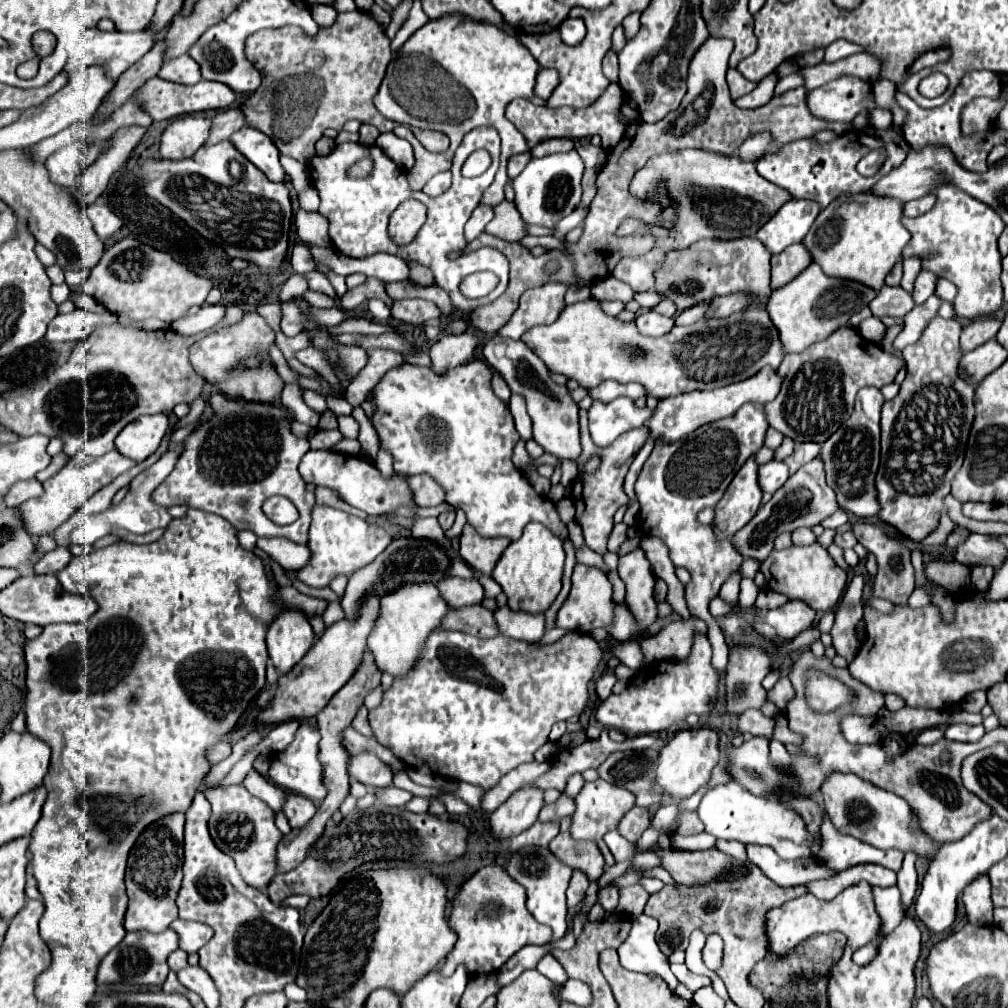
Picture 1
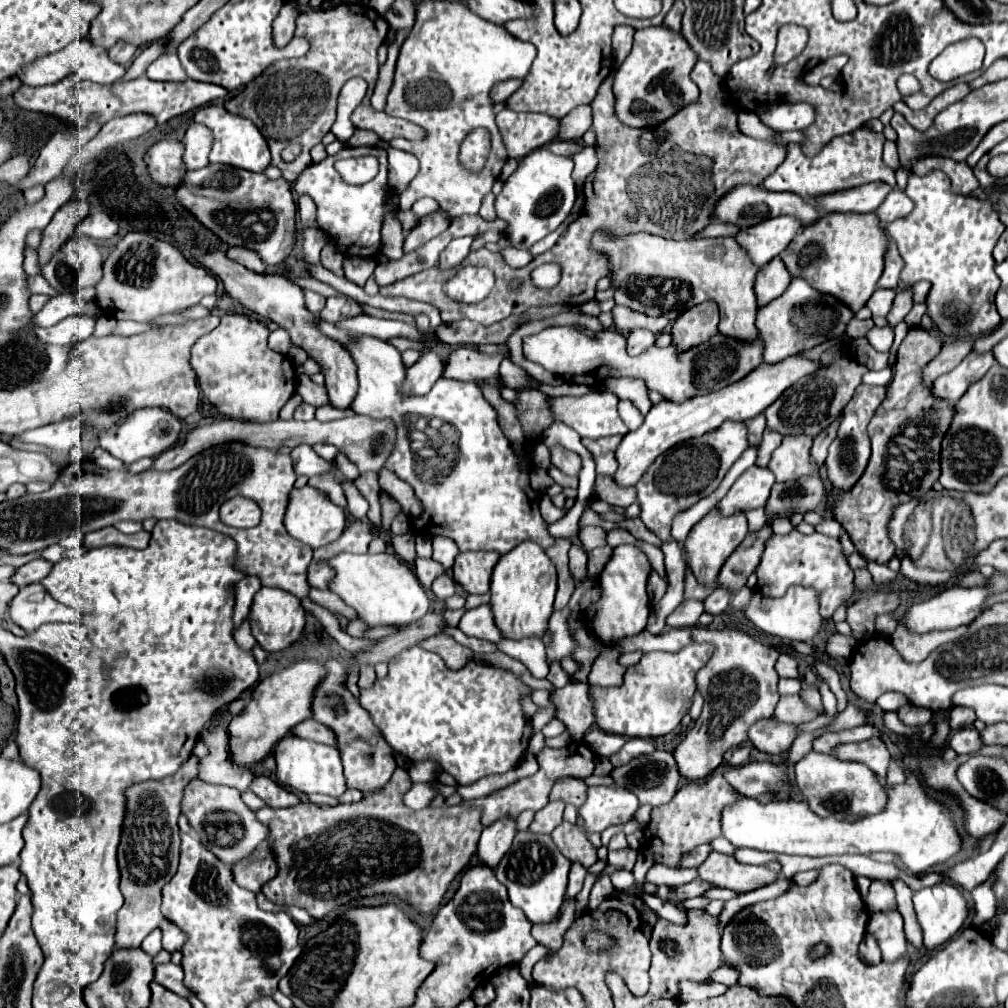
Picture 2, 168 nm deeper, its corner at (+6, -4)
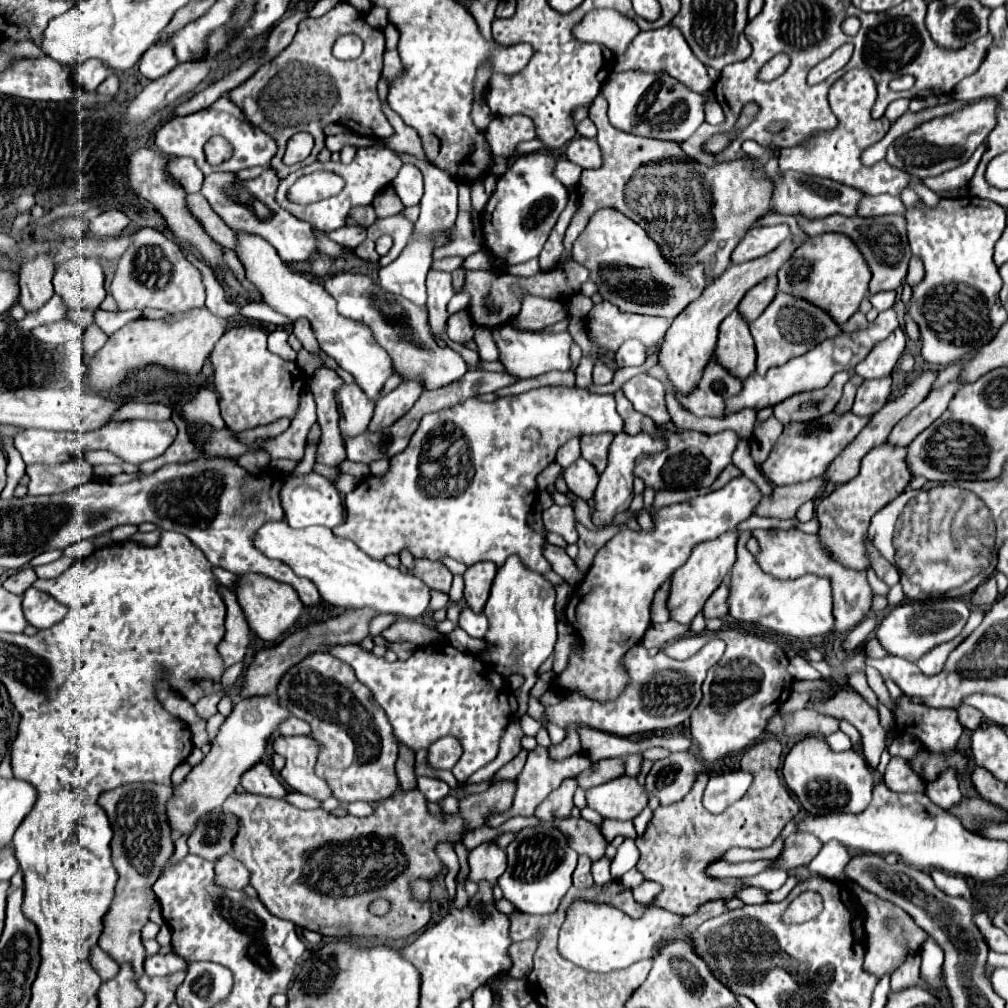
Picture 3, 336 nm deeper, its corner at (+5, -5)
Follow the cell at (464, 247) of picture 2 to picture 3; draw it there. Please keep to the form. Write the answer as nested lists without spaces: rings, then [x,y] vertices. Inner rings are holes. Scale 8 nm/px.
[[[429,271],[427,275],[427,309],[429,309],[429,325],[433,335],[443,335],[447,329],[447,303],[453,297],[451,273]]]

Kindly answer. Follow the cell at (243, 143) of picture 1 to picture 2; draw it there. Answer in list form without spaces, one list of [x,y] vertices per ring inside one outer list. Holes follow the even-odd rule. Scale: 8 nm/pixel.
[[[214,104],[214,106],[200,108],[194,116],[194,122],[206,124],[214,132],[214,146],[210,150],[210,162],[222,162],[222,164],[230,164],[230,166],[244,168],[250,172],[264,172],[270,166],[268,144],[266,144],[264,136],[258,132],[258,128],[254,128],[254,124],[250,124],[250,120],[246,120],[242,116],[234,116],[234,114],[226,112],[224,106]]]

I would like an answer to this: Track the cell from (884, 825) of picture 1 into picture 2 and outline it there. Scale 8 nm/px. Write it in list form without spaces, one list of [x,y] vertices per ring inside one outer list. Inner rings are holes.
[[[808,752],[796,762],[796,788],[800,788],[814,814],[846,822],[856,822],[866,818],[866,814],[878,814],[888,802],[886,790],[864,764],[844,762],[818,752]]]

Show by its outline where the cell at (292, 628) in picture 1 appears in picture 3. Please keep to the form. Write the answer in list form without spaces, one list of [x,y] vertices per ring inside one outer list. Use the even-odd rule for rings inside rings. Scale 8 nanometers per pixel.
[[[257,573],[237,575],[235,595],[237,595],[237,601],[239,601],[239,605],[241,605],[243,613],[245,613],[251,629],[263,641],[279,639],[289,627],[293,627],[293,623],[297,621],[297,617],[301,615],[301,609],[303,609],[303,605],[299,601],[299,595],[291,589],[291,585],[271,581],[271,577],[261,577]]]

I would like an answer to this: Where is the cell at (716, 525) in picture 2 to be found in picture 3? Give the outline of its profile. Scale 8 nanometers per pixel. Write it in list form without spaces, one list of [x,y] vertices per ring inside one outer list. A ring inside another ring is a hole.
[[[735,531],[723,533],[721,537],[717,537],[713,541],[705,541],[699,547],[695,547],[691,557],[687,559],[687,563],[673,573],[671,591],[669,591],[669,599],[667,599],[667,609],[669,609],[669,615],[673,621],[689,625],[695,619],[695,615],[703,609],[705,601],[713,595],[713,591],[731,573],[731,567],[735,563],[735,545],[737,545]]]

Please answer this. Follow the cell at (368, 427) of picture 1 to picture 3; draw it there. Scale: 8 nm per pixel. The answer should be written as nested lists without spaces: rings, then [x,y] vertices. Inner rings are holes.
[[[415,561],[415,569],[409,571],[411,575],[417,575],[423,583],[427,583],[431,589],[447,593],[451,589],[453,573],[443,563],[433,561]]]

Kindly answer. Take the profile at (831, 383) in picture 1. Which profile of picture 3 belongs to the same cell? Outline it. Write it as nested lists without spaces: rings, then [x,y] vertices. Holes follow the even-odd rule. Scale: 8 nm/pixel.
[[[843,371],[837,373],[831,379],[831,385],[811,391],[811,393],[797,393],[789,397],[787,401],[775,405],[775,417],[781,423],[787,421],[813,421],[815,417],[821,417],[823,413],[829,413],[835,409],[843,395],[843,385],[849,381],[851,373]]]

